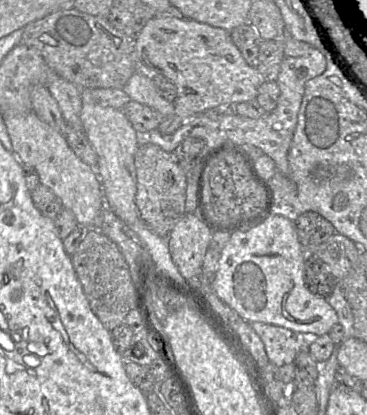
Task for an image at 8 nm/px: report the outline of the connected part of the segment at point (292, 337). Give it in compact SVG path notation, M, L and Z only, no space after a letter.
M262 322L250 323L261 338L271 363L277 367L293 364L298 353L304 348L302 335L284 327Z

